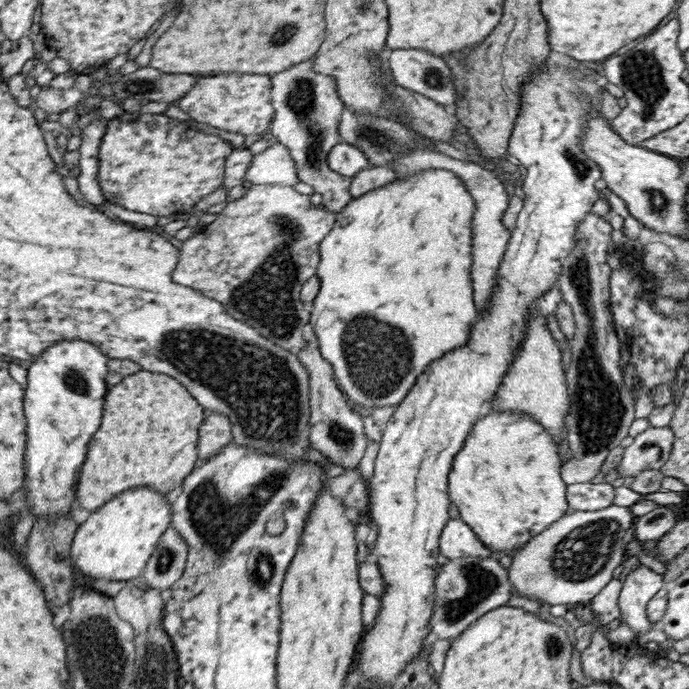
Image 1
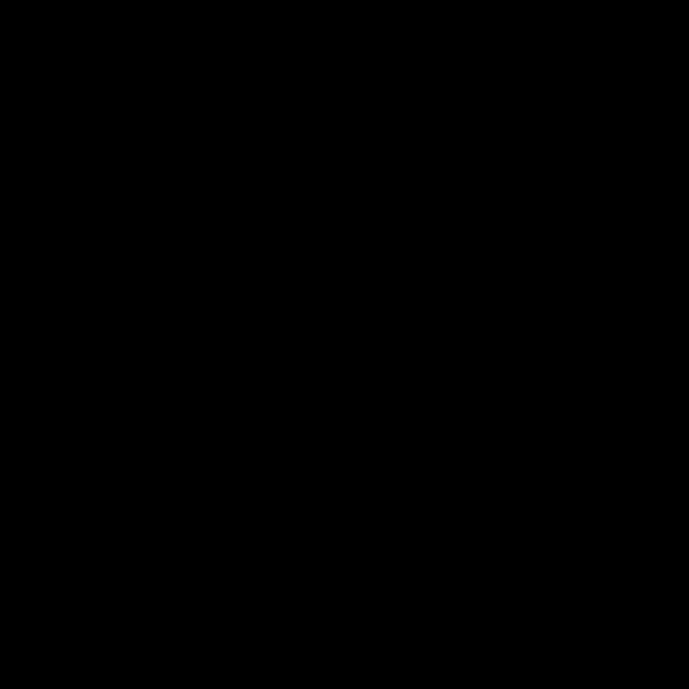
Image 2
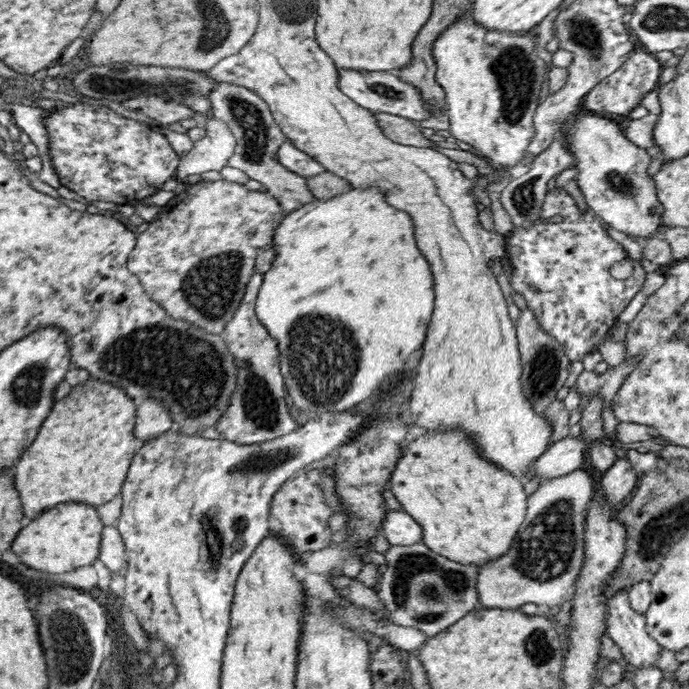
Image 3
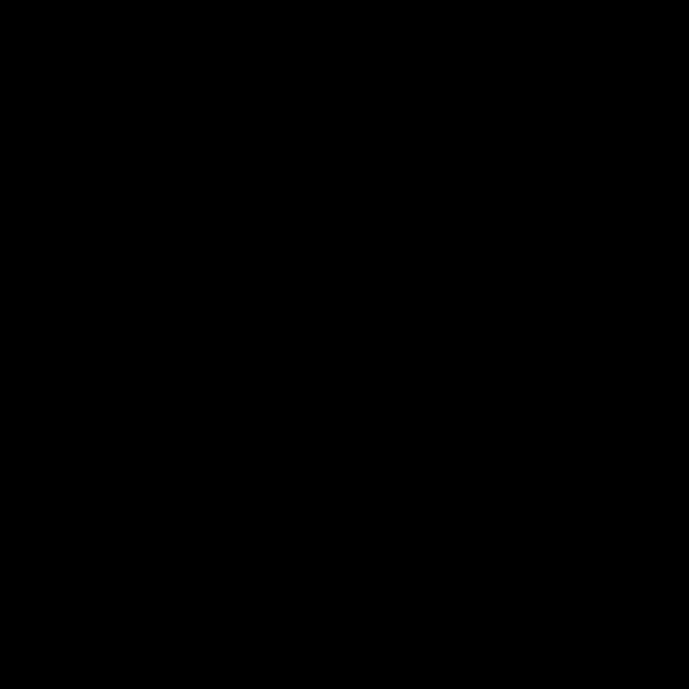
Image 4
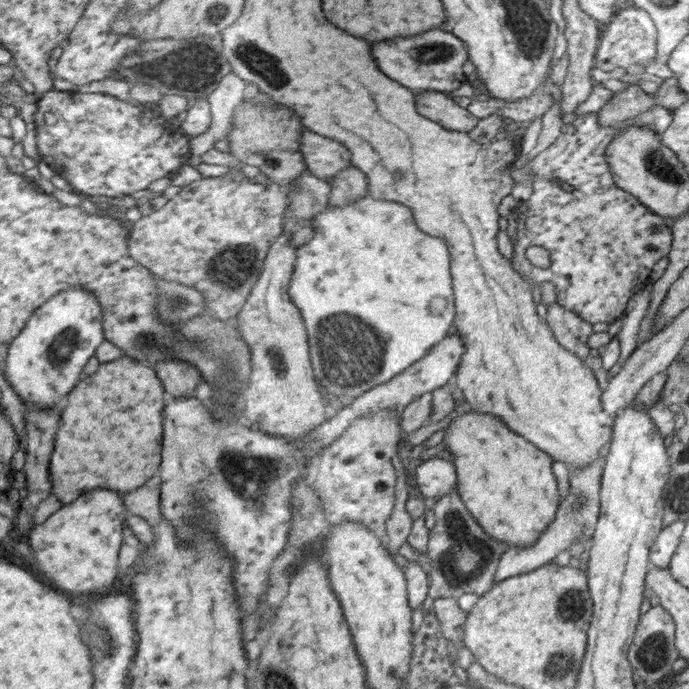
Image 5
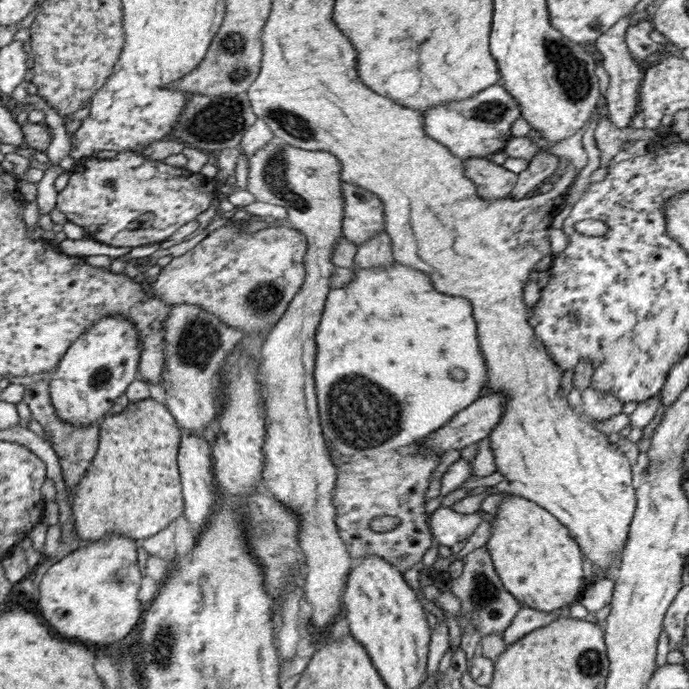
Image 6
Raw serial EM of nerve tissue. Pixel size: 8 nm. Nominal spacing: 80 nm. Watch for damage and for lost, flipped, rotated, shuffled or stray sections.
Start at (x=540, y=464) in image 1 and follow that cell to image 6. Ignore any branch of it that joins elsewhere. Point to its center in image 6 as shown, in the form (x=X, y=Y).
(x=536, y=560)

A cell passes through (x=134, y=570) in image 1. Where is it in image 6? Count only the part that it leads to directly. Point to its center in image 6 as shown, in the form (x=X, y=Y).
(x=91, y=595)

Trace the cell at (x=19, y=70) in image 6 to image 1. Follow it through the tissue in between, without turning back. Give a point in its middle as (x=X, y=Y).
(x=15, y=18)

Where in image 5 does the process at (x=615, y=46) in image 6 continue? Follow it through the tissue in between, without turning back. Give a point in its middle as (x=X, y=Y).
(x=581, y=32)

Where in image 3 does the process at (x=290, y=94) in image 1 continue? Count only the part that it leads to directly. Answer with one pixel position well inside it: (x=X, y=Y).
(x=257, y=137)

